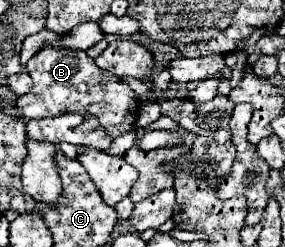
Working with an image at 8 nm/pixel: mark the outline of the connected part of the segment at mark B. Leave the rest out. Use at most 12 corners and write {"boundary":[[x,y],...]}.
{"boundary":[[44,45],[16,105],[42,119],[90,111],[112,137],[132,129],[138,95],[84,51]]}

